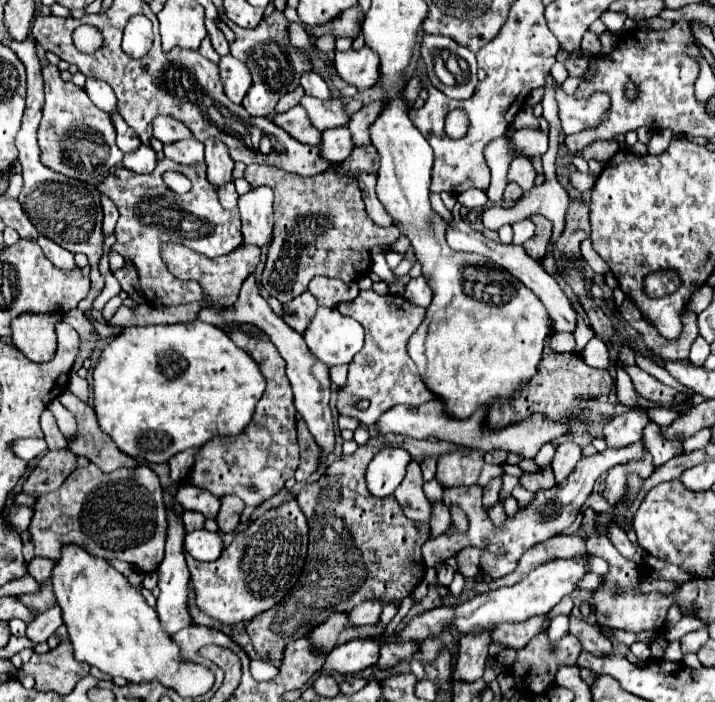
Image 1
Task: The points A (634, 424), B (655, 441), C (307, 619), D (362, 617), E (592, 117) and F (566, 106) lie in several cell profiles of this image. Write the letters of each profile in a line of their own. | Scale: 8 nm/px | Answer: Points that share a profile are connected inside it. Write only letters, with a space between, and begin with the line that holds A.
A
B
C
D
E F

